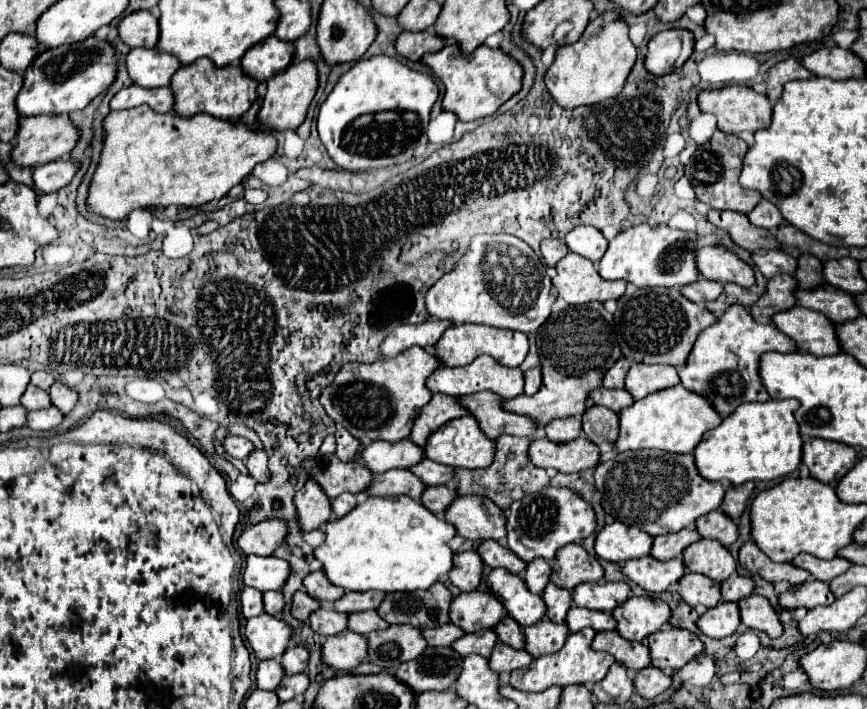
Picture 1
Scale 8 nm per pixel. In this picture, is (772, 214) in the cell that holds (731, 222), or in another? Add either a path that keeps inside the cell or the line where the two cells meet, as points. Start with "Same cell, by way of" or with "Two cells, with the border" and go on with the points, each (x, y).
Two cells, with the border (747, 214), (749, 221), (753, 225), (773, 231)

